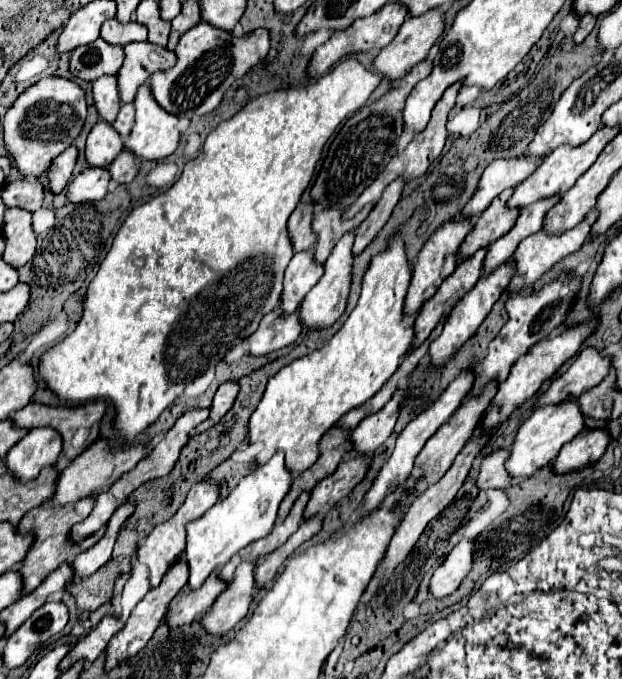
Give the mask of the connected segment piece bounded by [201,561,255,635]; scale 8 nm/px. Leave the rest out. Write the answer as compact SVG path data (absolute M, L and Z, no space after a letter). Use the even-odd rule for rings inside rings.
M243 563L235 569L231 585L217 597L211 611L201 619L201 625L213 635L225 635L245 615L255 589L255 563Z

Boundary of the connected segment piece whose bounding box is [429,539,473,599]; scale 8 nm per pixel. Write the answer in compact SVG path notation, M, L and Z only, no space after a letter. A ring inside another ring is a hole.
M465 539L455 545L455 549L445 557L445 561L435 569L429 581L429 595L433 599L443 599L461 585L463 577L471 571L471 551L473 539Z

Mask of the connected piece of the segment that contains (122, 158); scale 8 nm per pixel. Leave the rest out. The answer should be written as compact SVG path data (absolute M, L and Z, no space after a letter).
M121 153L113 165L109 167L109 173L111 173L111 181L123 185L123 183L131 183L137 175L137 163L139 159L135 159L131 153Z

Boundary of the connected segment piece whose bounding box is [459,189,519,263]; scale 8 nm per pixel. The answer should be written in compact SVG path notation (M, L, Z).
M505 189L489 207L485 213L481 213L475 221L475 227L463 241L459 249L459 263L467 257L471 257L477 249L491 245L499 237L511 231L515 225L515 219L519 217L519 209L507 209L507 197L511 197L513 189Z

